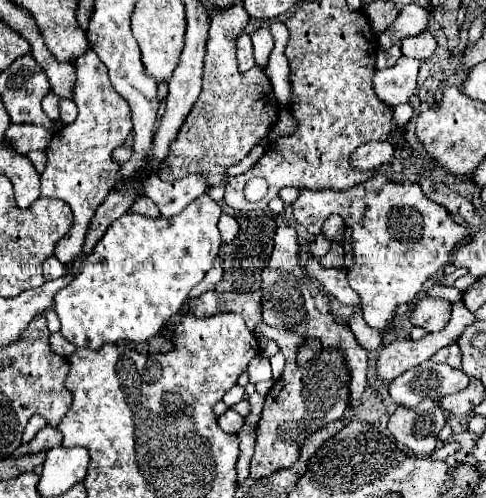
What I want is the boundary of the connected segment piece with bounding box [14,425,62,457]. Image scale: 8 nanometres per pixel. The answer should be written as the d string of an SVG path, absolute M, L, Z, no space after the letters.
M46 425L44 429L40 429L36 433L36 437L30 443L22 443L14 451L14 457L22 457L22 455L28 455L28 453L38 453L38 451L48 451L48 449L58 447L58 445L62 445L62 433L56 427Z

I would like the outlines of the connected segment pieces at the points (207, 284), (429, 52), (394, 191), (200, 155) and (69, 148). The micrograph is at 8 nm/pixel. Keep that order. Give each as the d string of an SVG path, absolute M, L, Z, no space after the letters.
M216 259L214 267L206 273L206 277L190 291L190 297L200 297L202 293L206 293L206 289L214 289L214 285L222 279L222 275L224 275L224 269L220 265L220 259Z
M424 31L418 37L402 39L402 53L406 57L428 61L434 55L434 51L436 51L436 39L428 31Z
M378 173L372 179L350 187L348 191L310 191L310 189L300 189L298 199L292 203L292 213L294 219L308 229L308 233L316 235L322 229L322 223L326 221L328 215L338 213L346 227L352 231L352 267L348 269L348 283L350 287L360 295L360 305L364 309L364 319L368 321L370 327L374 329L388 329L394 319L394 309L402 303L410 303L418 291L422 289L424 281L436 271L440 271L448 261L450 253L454 251L454 245L470 235L470 229L464 225L458 225L452 221L450 213L430 201L420 185L416 183L400 183L400 181L388 181L386 173Z
M236 3L230 9L214 11L210 19L202 91L198 101L186 115L184 127L178 131L178 137L174 139L174 143L170 143L168 157L162 161L162 167L158 171L162 181L178 181L190 173L204 173L208 181L218 185L224 177L224 171L244 159L248 151L262 137L266 137L268 127L274 123L278 115L278 101L274 99L264 69L252 67L248 73L240 75L236 67L236 39L244 31L248 19L250 17L246 15L242 3Z
M88 49L82 57L74 61L76 67L76 87L74 87L74 101L78 105L78 117L74 123L64 125L60 133L52 135L52 141L44 149L46 153L46 167L42 171L42 195L62 199L72 209L72 227L70 231L58 241L54 255L66 265L74 257L80 255L84 235L88 223L96 211L96 207L106 199L114 181L118 163L112 159L112 149L124 145L126 137L132 133L132 119L128 103L114 91L108 71L98 55Z

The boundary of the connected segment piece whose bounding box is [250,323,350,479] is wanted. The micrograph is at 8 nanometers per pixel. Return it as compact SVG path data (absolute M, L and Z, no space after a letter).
M260 323L256 331L278 343L280 351L286 357L286 367L282 377L274 383L274 387L266 395L262 417L256 429L258 437L256 437L254 457L250 463L252 479L260 479L266 475L272 475L278 469L292 467L294 461L298 459L302 441L316 429L324 427L326 423L340 419L348 407L348 397L350 397L348 395L350 371L346 367L346 359L342 359L342 351L334 347L322 347L322 355L318 355L314 363L306 363L306 367L298 367L296 351L302 345L300 335L288 329L276 329L264 323Z

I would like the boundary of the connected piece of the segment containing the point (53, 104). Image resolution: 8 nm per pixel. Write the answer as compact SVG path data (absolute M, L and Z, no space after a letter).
M52 91L42 99L42 109L44 109L44 113L46 113L52 121L56 121L56 119L60 117L60 107L58 107L58 103L60 103L60 97L58 97L56 93L52 93Z

